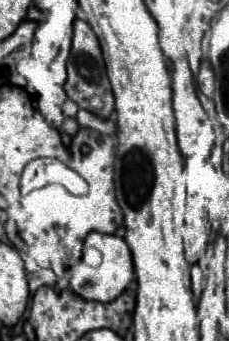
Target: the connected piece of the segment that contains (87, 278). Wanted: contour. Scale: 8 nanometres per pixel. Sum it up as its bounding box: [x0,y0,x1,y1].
[70,232,134,302]

